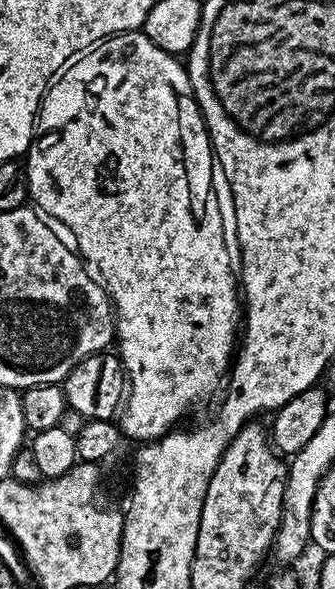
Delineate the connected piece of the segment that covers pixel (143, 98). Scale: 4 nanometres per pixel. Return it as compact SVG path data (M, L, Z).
M143 30L109 35L107 39L97 42L92 50L85 51L75 63L68 64L44 92L34 128L35 138L26 152L31 202L49 220L55 221L61 228L68 227L69 233L76 238L75 250L94 268L99 282L112 300L117 322L114 339L118 347L120 343L118 354L130 384L126 391L128 415L121 414L118 423L127 438L129 435L132 439L140 439L136 441L161 439L179 424L176 422L195 403L210 398L219 387L221 390L234 362L234 340L242 323L242 295L234 274L234 259L227 242L220 243L220 219L216 219L216 203L208 199L208 163L204 163L204 159L208 159L208 143L204 143L204 131L200 131L200 115L196 115L196 107L192 107L192 99L188 99L189 84L185 64L177 56L158 49L154 41L144 36Z

